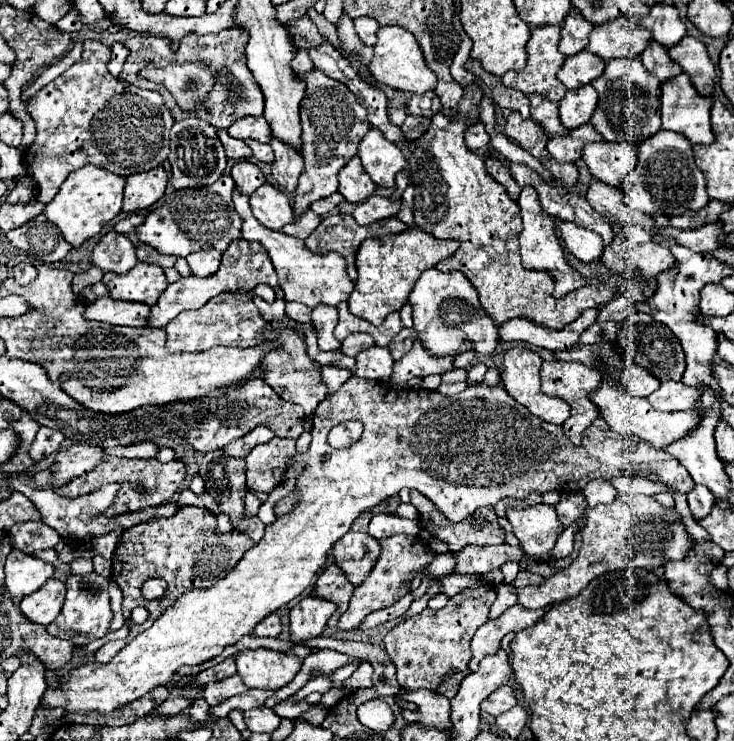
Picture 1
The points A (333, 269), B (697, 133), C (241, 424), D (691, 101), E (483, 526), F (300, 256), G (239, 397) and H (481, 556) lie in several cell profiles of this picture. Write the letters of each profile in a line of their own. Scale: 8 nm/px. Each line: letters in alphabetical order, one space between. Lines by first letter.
A F
B D
C G
E
H

